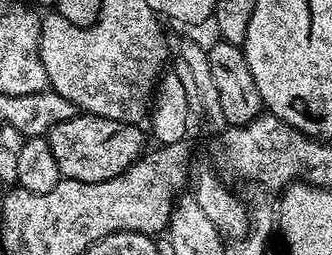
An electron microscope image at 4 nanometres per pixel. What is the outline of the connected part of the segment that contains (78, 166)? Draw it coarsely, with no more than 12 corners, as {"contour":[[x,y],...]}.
{"contour":[[76,115],[46,133],[60,178],[101,183],[145,152],[139,125]]}

